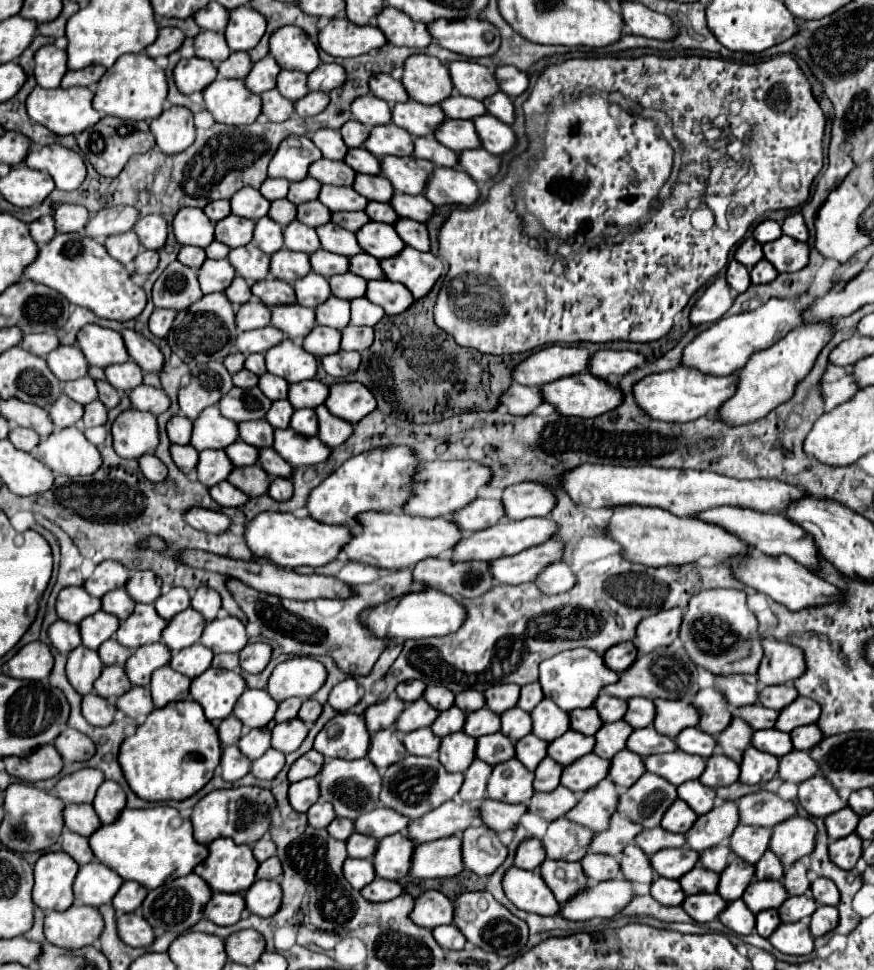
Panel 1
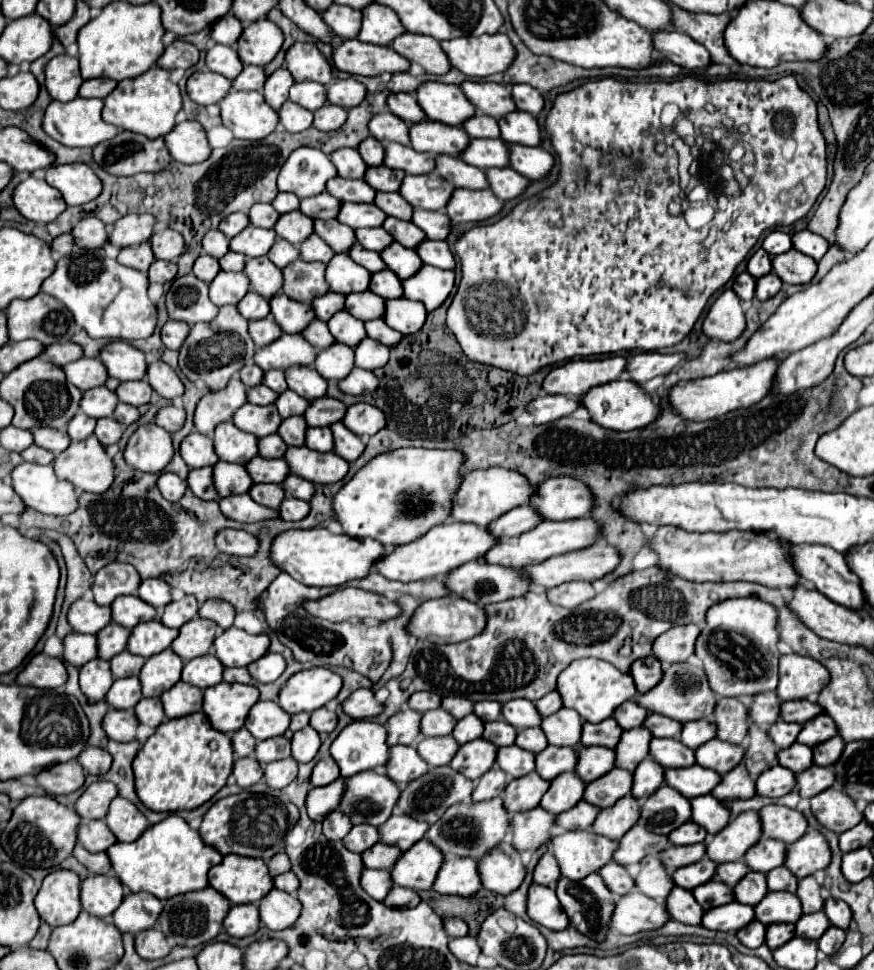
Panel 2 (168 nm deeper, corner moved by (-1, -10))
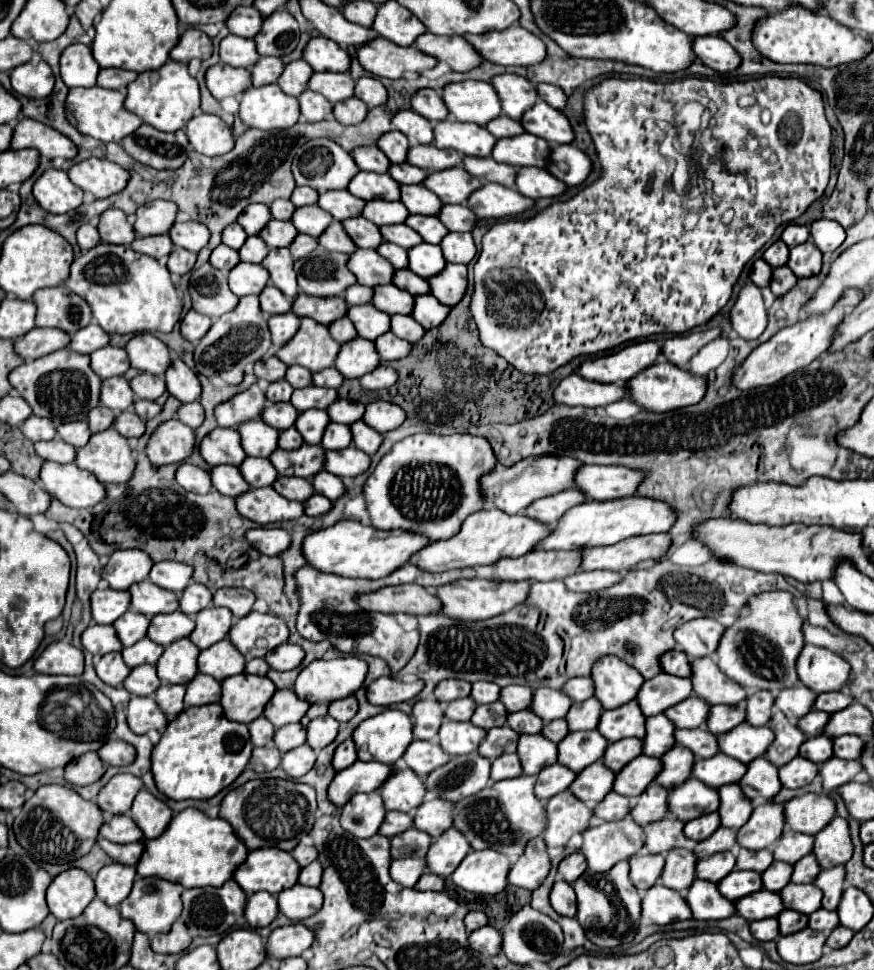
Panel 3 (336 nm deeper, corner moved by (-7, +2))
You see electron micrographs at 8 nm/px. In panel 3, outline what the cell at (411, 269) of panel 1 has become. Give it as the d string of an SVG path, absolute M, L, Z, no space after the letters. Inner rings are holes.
M448 264L438 276L430 278L432 296L444 306L456 306L468 290L468 268L464 264Z

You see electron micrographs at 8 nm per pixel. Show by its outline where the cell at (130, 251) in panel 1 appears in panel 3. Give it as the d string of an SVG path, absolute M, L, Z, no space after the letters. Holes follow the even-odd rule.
M162 234L162 236L138 236L130 246L136 252L144 252L144 254L148 254L152 258L158 258L158 260L168 256L174 250L174 244L172 244L168 234Z

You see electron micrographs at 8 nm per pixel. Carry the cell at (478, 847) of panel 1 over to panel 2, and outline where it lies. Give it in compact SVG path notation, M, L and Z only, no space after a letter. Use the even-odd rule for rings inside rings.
M508 840L498 844L494 852L486 852L486 858L482 856L482 860L478 860L478 870L482 876L482 886L502 896L516 890L526 874L518 852Z

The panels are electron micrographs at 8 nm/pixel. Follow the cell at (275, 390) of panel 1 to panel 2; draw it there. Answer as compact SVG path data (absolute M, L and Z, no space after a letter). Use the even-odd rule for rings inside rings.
M286 390L286 392L278 394L278 400L274 404L276 404L282 418L288 418L288 416L294 416L294 414L300 416L308 408L308 400L304 400L302 396L298 396L292 390Z

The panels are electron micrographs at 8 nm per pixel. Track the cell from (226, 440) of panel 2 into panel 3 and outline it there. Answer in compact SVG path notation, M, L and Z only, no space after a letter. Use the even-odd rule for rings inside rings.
M248 420L238 428L242 436L242 446L248 456L268 458L278 448L280 432L268 426L264 420Z

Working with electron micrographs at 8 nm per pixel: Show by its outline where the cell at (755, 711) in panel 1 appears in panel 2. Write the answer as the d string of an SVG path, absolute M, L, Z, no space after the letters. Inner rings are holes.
M774 722L774 724L768 728L768 732L770 732L770 738L774 740L776 748L786 748L786 746L790 746L790 744L796 740L800 728L802 728L800 724Z

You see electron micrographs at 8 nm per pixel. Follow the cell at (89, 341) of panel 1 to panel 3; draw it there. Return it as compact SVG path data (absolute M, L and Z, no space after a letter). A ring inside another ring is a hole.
M138 334L126 344L126 352L132 368L164 376L168 364L172 362L168 346L158 340L154 334Z

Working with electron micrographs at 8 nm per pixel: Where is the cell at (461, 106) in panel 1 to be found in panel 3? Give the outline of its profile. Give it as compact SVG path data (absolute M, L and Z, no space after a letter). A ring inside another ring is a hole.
M498 116L496 120L492 120L488 126L486 126L496 138L508 138L508 136L518 136L518 134L524 134L524 128L520 122L508 118L508 116Z

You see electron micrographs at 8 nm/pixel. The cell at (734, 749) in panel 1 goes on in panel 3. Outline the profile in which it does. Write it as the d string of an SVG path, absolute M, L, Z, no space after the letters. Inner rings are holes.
M776 710L772 714L770 720L770 728L776 734L776 740L772 742L772 746L766 752L766 758L774 764L774 766L784 766L788 764L800 750L800 744L804 744L804 740L808 740L808 736L804 736L804 732L800 732L800 728L792 722L788 722L788 718Z

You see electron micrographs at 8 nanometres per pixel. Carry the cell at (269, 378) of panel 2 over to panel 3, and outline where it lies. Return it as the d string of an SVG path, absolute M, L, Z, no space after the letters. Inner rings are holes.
M290 366L286 372L286 380L292 388L304 388L312 384L312 372L308 372L308 368L302 366Z

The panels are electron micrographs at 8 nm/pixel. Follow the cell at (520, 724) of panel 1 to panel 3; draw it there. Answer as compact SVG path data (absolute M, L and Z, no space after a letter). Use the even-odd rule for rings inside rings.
M552 720L552 722L548 722L548 724L542 728L542 734L544 734L548 740L556 742L556 744L558 744L568 732L570 732L570 730L568 730L568 722L566 722L566 720Z

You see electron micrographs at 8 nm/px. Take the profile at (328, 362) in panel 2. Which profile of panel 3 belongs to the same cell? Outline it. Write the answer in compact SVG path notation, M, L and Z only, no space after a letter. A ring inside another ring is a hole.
M354 338L342 344L334 366L344 378L360 378L380 366L380 356L376 352L374 342Z

